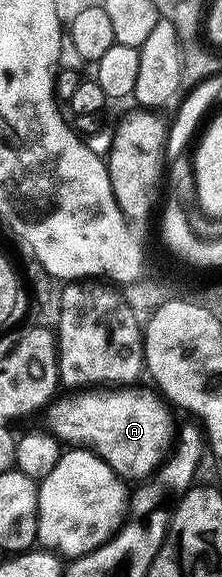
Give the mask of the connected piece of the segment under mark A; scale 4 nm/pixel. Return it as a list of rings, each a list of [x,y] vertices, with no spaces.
[[[99,388],[94,392],[80,393],[83,395],[79,398],[58,397],[48,411],[48,414],[50,413],[50,424],[48,423],[48,425],[51,427],[52,433],[56,434],[62,443],[76,444],[81,448],[91,447],[93,453],[99,455],[104,462],[108,462],[109,467],[116,474],[120,474],[122,479],[137,478],[133,480],[144,480],[165,461],[175,441],[174,411],[152,389],[150,389],[151,391],[137,389]]]

